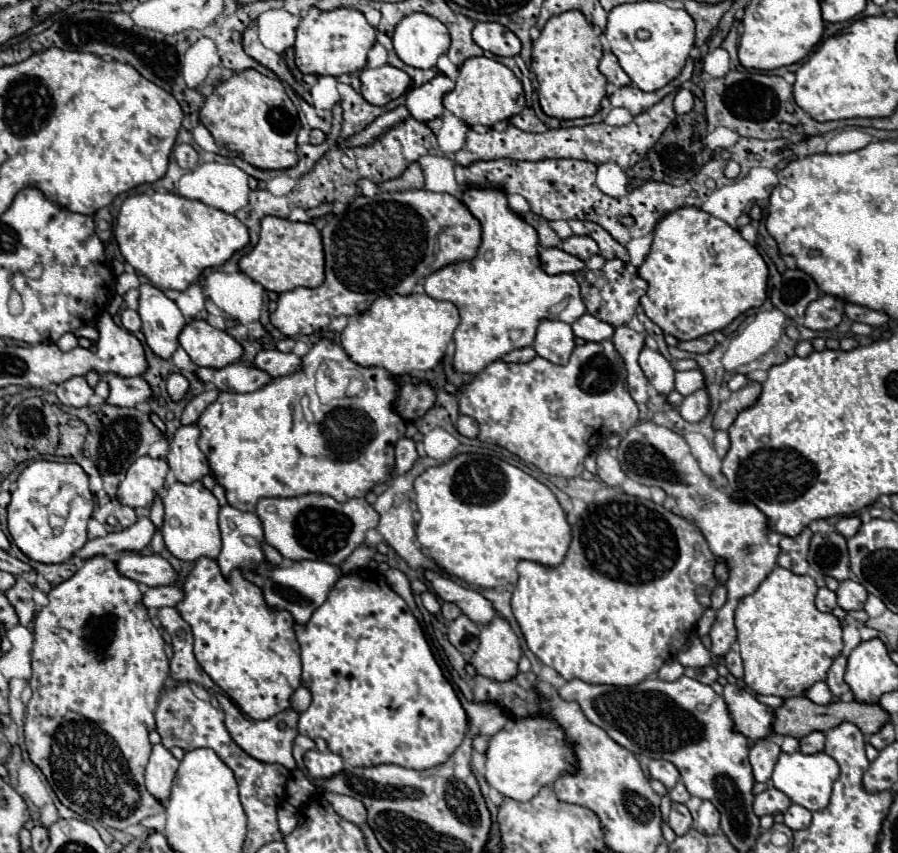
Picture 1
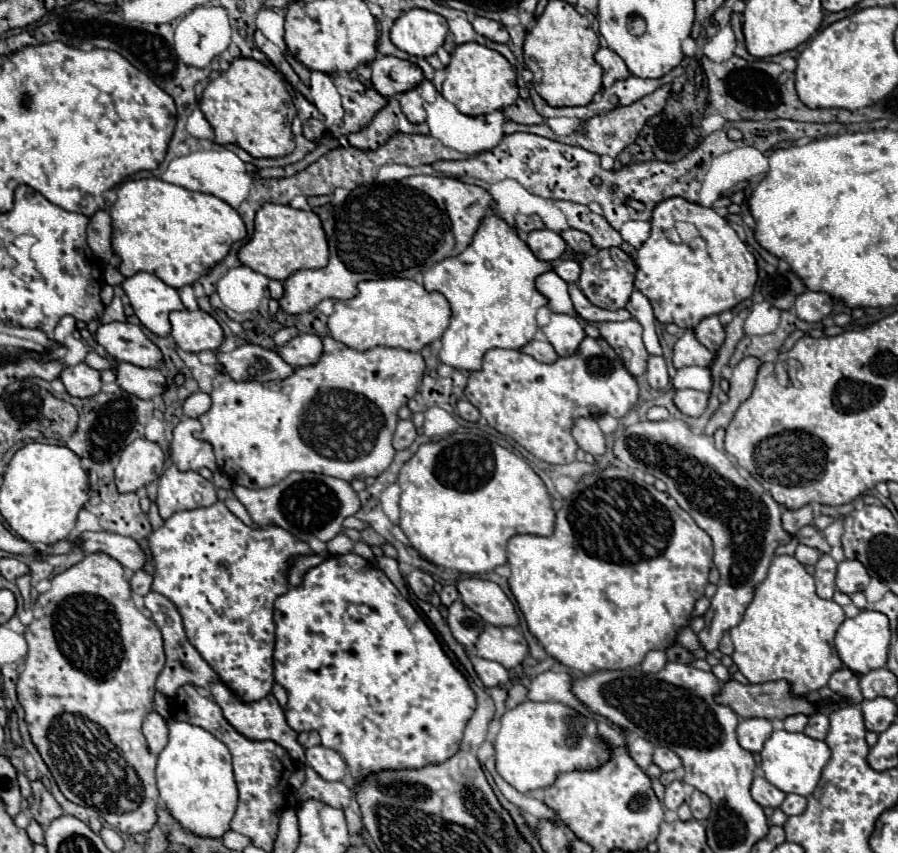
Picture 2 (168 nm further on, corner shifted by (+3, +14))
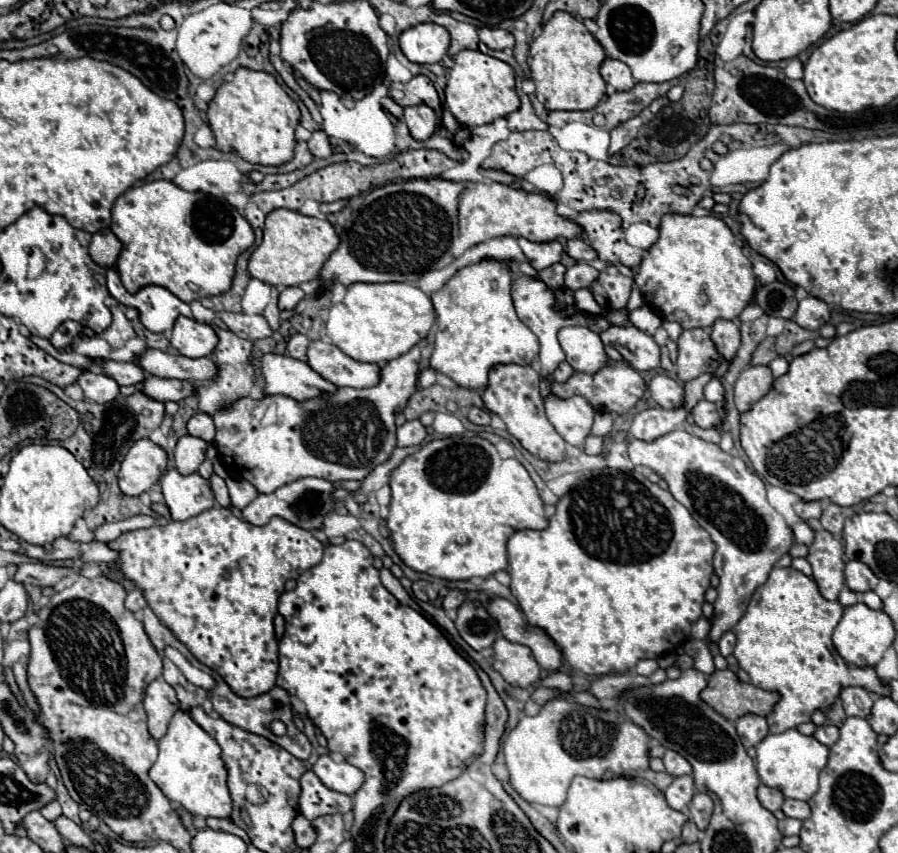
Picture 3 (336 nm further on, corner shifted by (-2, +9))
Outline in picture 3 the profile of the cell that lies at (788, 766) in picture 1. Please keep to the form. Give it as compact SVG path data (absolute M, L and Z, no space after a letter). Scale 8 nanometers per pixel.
M789 729L779 735L767 735L757 745L757 773L767 787L779 789L789 799L809 801L819 789L819 773L827 765L829 747L815 737L801 735L797 729Z

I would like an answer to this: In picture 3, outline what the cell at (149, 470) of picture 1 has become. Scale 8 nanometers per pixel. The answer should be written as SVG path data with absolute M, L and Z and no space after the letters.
M149 439L137 441L125 455L119 487L125 495L141 495L167 471L167 453Z

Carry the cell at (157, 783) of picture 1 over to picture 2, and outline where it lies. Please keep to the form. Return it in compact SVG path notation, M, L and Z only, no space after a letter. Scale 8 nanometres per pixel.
M152 710L152 712L144 718L142 730L144 730L144 736L146 736L146 740L148 740L150 750L152 750L154 754L162 752L162 748L166 746L166 736L168 736L166 720L164 720L156 710Z

